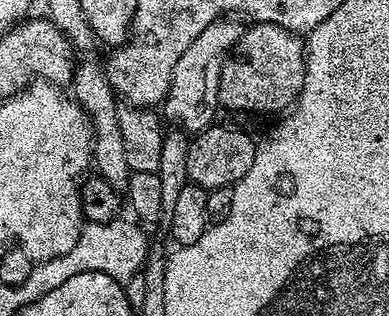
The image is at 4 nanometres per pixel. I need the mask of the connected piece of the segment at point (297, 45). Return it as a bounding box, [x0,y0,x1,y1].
[219,24,306,112]

